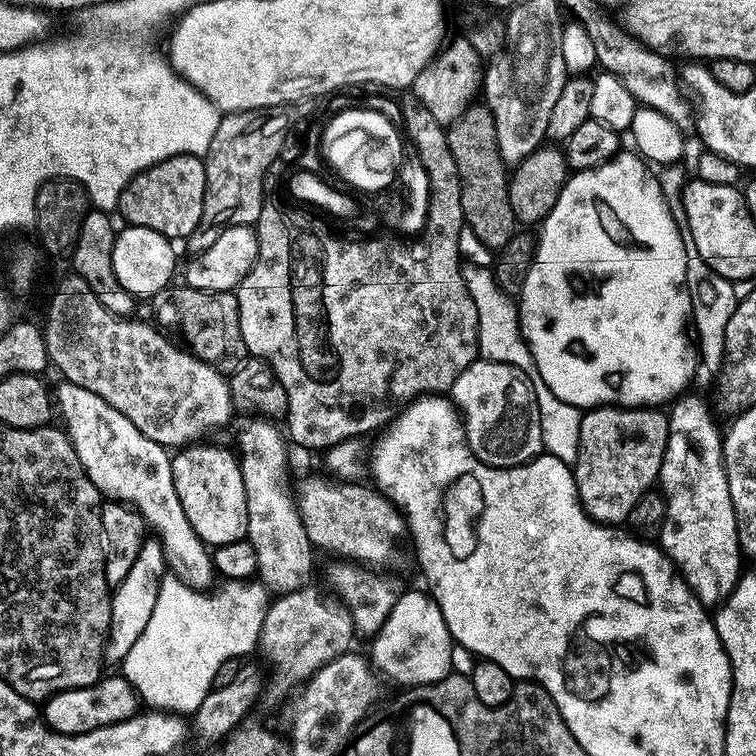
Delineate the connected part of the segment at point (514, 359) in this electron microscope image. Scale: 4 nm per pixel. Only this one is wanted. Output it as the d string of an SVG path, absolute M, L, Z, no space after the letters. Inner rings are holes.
M480 264L463 265L466 290L470 290L470 298L474 298L474 307L478 310L478 350L486 360L502 362L522 370L526 378L530 378L530 386L534 386L534 398L538 402L540 421L542 422L542 442L544 452L549 456L575 465L580 449L582 434L581 409L570 406L570 402L562 402L546 382L542 382L542 374L538 374L538 366L530 354L528 344L520 329L520 309L513 293L496 281L495 271L491 267L483 268Z

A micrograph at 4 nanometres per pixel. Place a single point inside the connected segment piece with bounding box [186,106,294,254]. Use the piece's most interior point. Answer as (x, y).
(246, 143)

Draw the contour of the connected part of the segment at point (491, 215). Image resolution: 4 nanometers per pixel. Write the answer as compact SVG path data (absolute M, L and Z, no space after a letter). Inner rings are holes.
M487 106L470 107L454 123L447 125L446 131L450 142L450 154L454 154L454 166L458 166L462 214L467 231L472 231L473 238L488 248L505 248L510 238L518 231L518 221L514 210L510 210L510 172L498 151L494 118L490 110Z

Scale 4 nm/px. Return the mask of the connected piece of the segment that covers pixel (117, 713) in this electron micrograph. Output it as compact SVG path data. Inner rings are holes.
M120 674L107 676L105 675L95 684L85 688L71 688L65 692L55 692L48 697L43 705L42 715L49 728L55 732L73 736L74 734L86 734L90 730L98 730L102 726L117 724L137 715L142 701L136 695L136 690L130 681L125 680ZM138 706L139 708L136 708Z

